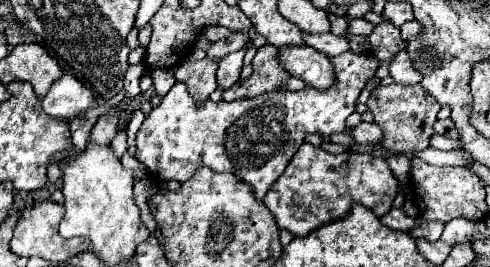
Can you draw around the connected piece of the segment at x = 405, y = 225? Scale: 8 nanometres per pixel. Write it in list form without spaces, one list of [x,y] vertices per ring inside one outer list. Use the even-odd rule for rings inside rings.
[[[392,208],[380,221],[391,229],[407,233],[410,233],[416,225],[415,220],[407,216],[403,208]]]

